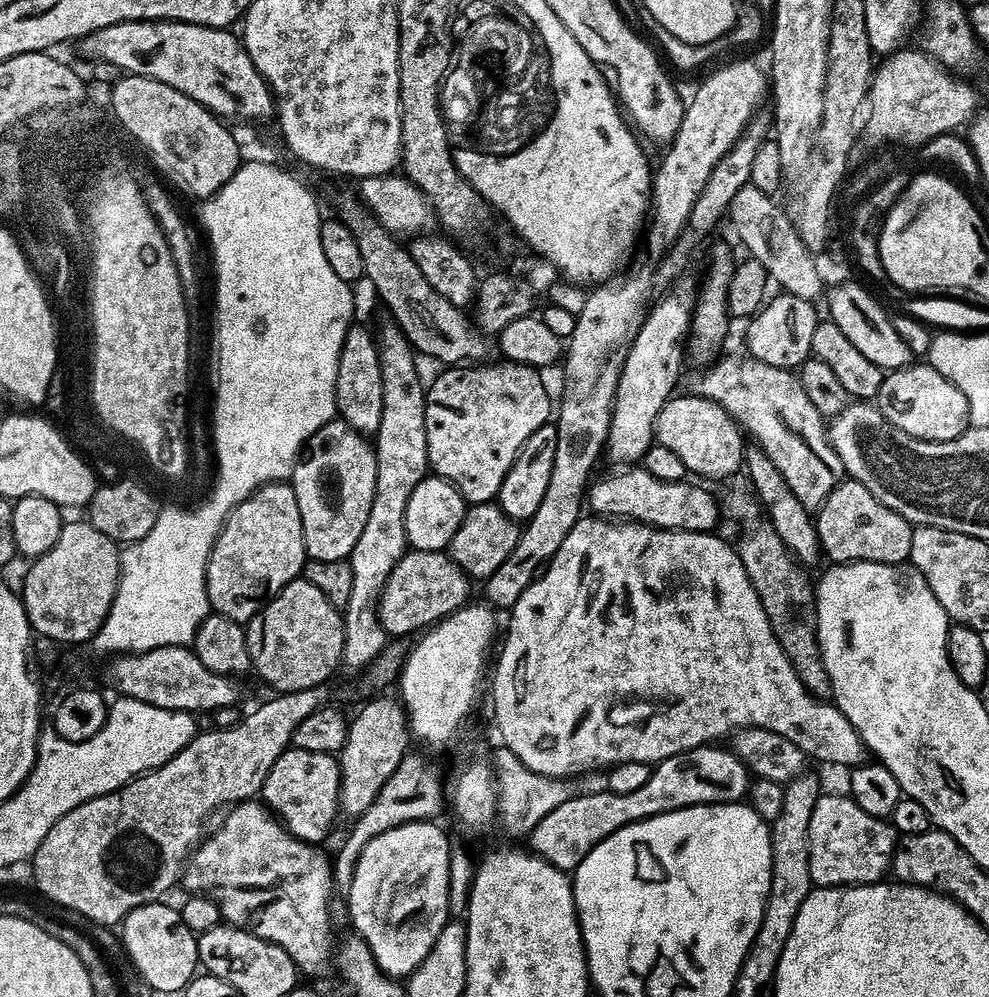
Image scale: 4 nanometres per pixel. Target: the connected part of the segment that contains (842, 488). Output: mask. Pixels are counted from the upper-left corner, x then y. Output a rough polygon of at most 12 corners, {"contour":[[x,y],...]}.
{"contour":[[841,479],[814,521],[823,555],[902,564],[913,525]]}

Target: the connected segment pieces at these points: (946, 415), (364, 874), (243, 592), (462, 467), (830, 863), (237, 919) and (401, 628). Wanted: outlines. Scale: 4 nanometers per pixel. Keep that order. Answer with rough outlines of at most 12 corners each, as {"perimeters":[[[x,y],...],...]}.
{"perimeters":[[[927,362],[889,371],[878,407],[919,440],[953,440],[968,403]],[[415,820],[370,838],[355,935],[407,978],[450,920],[452,844]],[[291,483],[263,484],[208,555],[211,611],[247,622],[303,573]],[[529,364],[452,366],[426,388],[431,471],[499,497],[554,416]],[[821,794],[813,885],[883,881],[898,833],[850,795]],[[260,802],[192,849],[185,893],[324,964],[329,857]],[[405,551],[380,592],[380,624],[404,638],[469,603],[444,552]]]}

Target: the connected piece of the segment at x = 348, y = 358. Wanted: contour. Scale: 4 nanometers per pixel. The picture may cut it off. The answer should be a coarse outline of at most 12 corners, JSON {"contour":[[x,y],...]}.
{"contour":[[349,327],[336,375],[336,410],[361,434],[382,422],[378,340]]}

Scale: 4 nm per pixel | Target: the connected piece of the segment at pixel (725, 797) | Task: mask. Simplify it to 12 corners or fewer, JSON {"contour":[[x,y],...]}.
{"contour":[[703,744],[659,761],[631,794],[570,797],[528,833],[571,873],[622,826],[735,804],[748,767]]}

